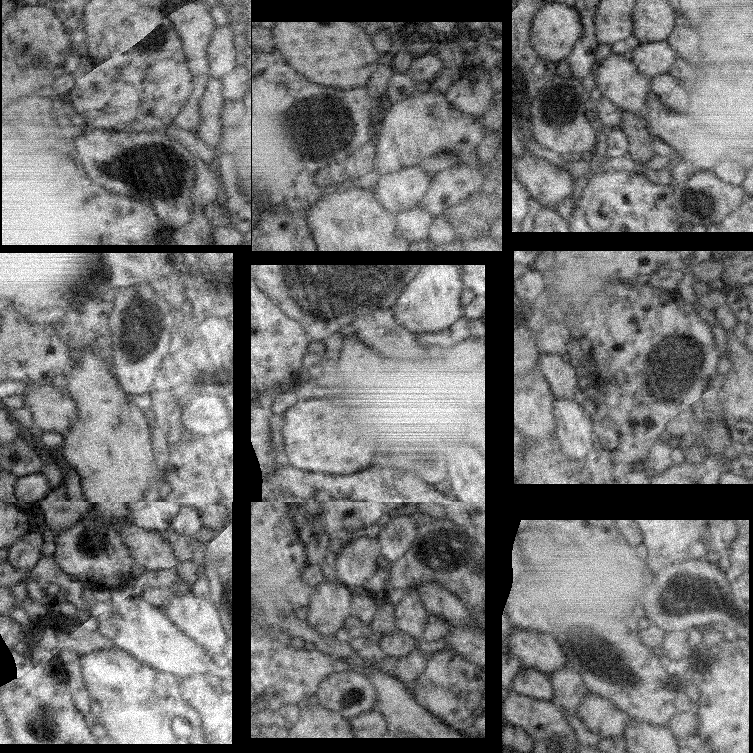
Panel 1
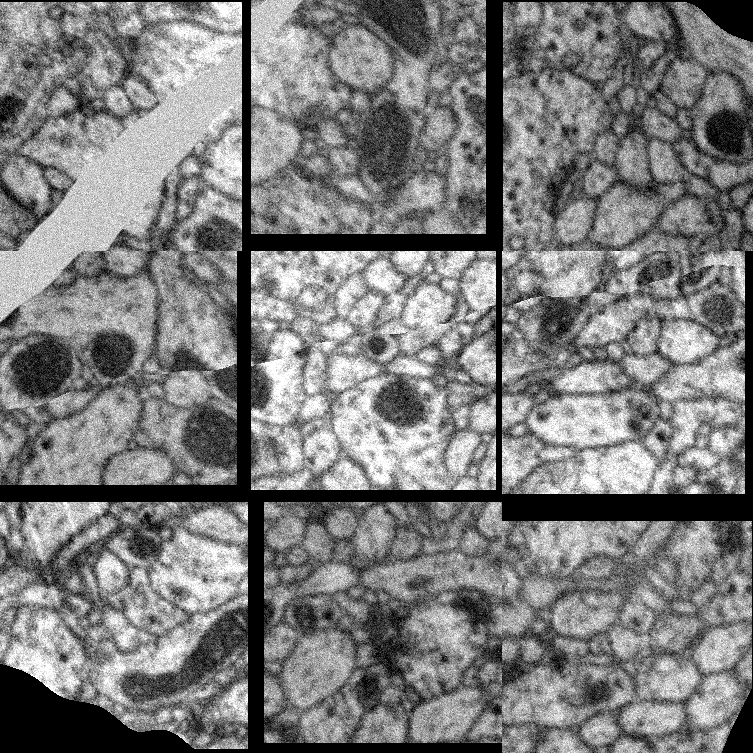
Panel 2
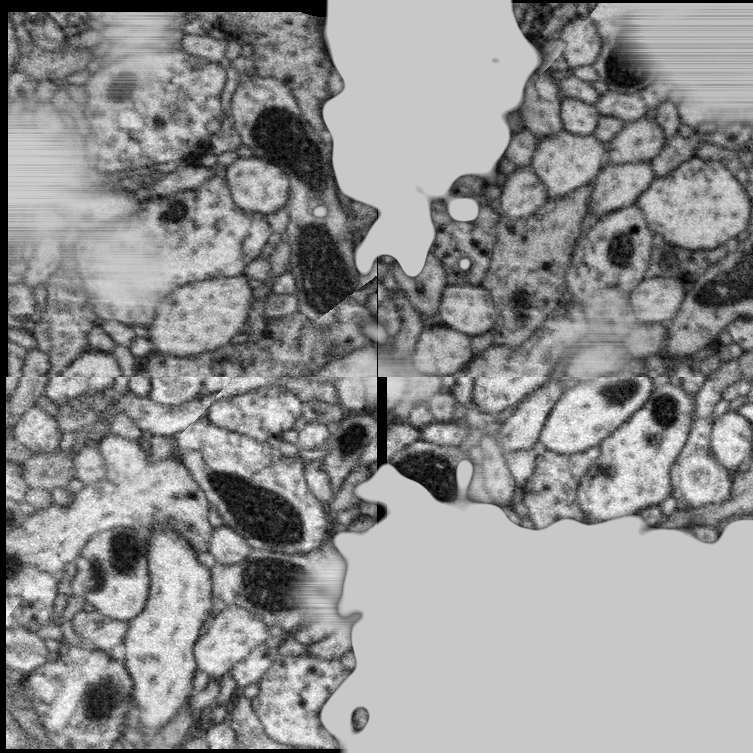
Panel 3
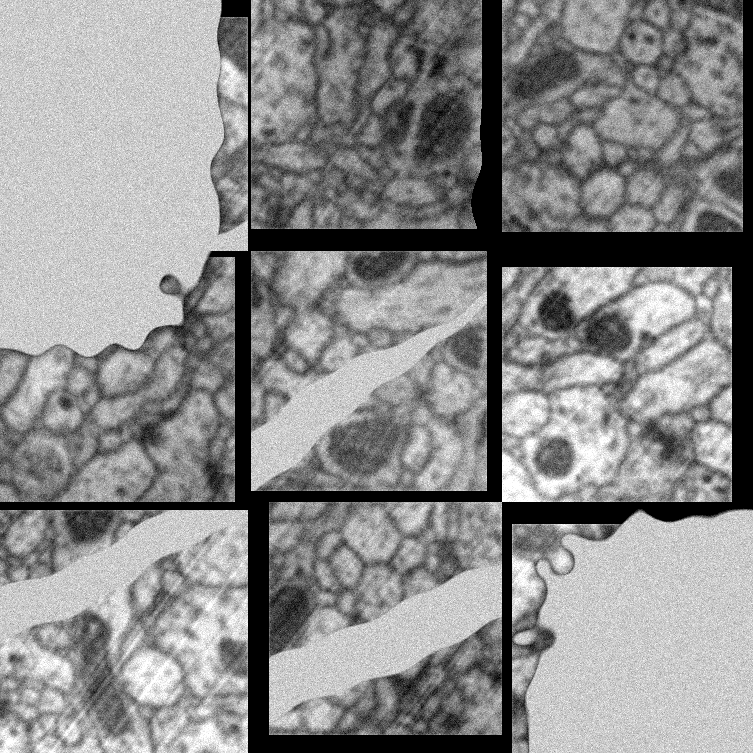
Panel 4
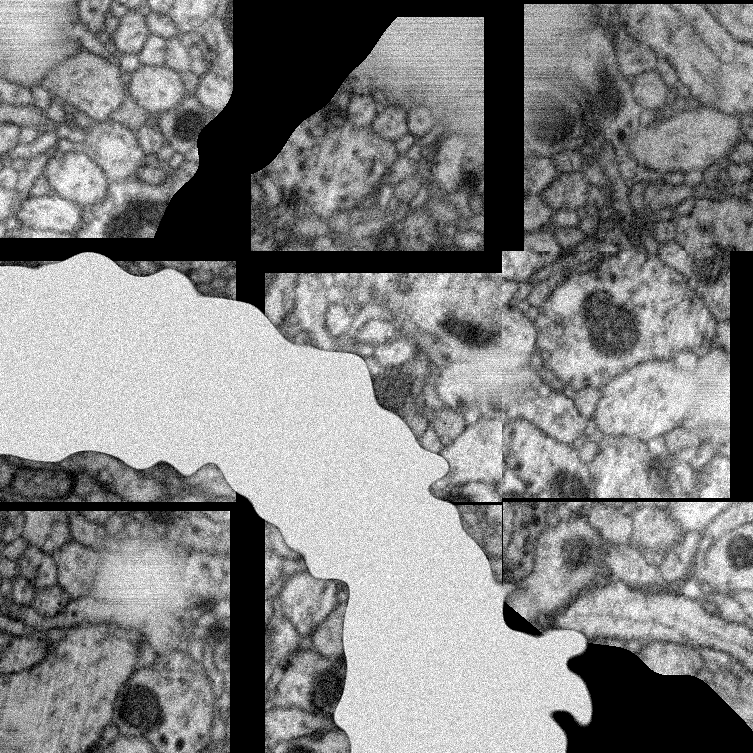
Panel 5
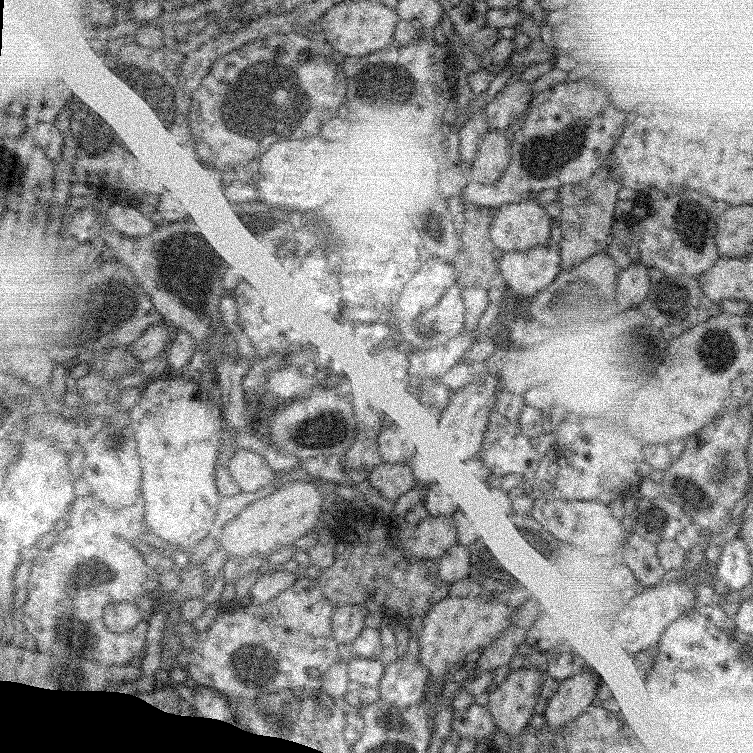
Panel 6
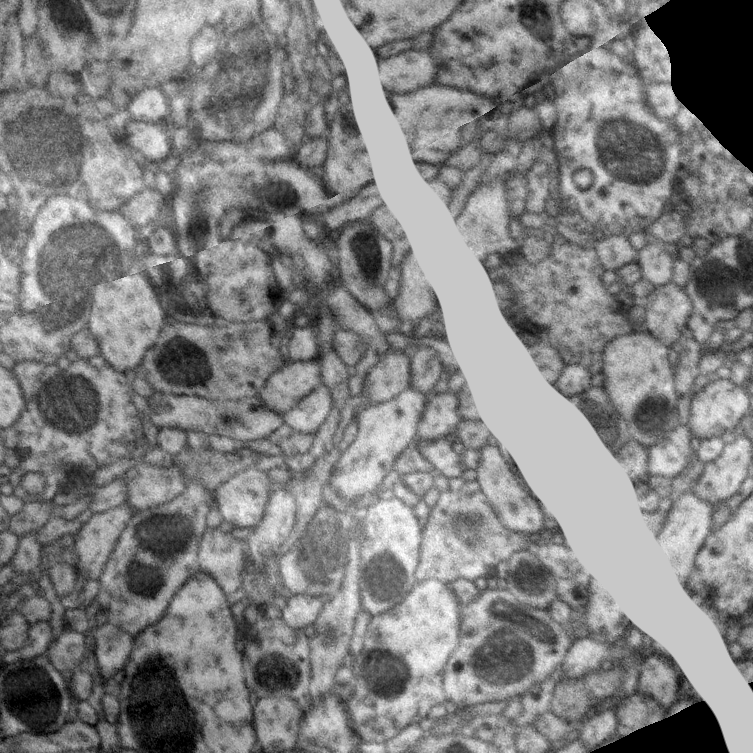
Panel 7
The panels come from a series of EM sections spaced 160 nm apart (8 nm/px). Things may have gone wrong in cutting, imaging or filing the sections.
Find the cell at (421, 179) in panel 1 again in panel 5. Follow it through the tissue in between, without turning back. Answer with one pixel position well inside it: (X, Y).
(656, 10)

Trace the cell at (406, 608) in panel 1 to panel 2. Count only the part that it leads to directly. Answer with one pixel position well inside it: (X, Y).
(290, 531)

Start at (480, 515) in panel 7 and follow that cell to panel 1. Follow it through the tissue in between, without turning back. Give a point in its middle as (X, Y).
(223, 716)

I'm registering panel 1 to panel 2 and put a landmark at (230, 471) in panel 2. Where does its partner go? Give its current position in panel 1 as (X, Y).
(455, 592)

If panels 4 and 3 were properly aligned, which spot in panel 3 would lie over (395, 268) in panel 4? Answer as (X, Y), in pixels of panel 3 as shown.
(96, 546)

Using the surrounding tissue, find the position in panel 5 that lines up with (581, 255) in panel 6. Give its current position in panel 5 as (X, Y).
(286, 663)

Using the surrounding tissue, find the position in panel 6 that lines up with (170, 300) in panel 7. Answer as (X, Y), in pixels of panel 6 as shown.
(304, 218)

